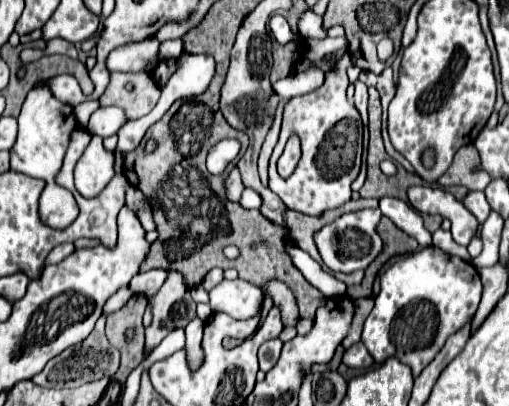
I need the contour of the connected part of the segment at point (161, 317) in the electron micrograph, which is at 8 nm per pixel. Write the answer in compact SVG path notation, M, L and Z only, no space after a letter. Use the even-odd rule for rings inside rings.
M172 268L166 272L168 278L152 300L154 320L146 328L146 346L160 344L166 334L196 318L196 302L190 296L190 288L184 284L184 276Z

